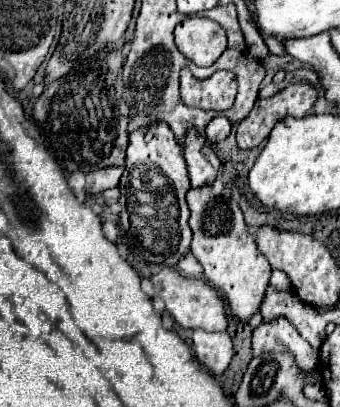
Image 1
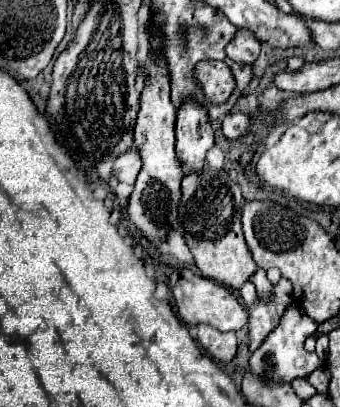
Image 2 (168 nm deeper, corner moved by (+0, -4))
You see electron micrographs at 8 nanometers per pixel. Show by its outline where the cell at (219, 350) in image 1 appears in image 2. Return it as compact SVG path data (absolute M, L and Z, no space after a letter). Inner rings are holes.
M208 324L198 326L198 344L212 356L216 362L230 362L236 354L236 332L220 332Z

